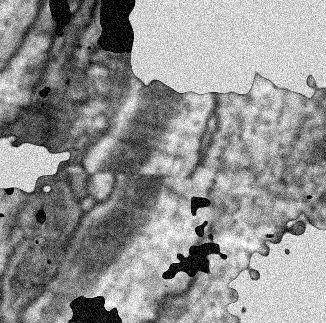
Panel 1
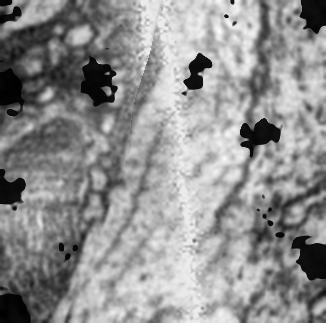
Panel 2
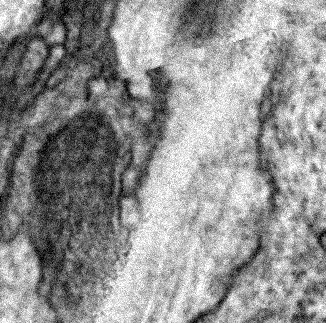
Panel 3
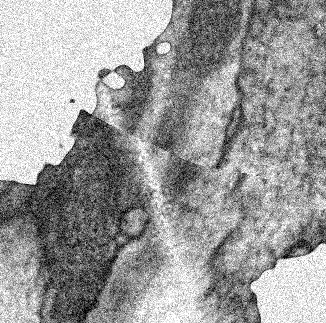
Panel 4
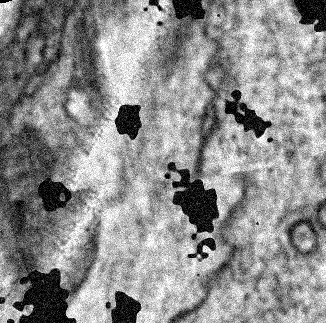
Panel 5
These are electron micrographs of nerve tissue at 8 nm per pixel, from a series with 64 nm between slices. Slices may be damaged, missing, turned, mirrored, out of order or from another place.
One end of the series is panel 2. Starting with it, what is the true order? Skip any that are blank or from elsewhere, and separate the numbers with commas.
2, 3, 5, 4, 1

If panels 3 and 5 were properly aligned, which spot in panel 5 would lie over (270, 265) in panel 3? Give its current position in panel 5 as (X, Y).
(245, 268)

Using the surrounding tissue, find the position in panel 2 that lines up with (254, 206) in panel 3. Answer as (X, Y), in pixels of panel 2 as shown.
(224, 176)

